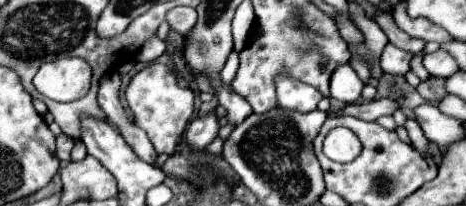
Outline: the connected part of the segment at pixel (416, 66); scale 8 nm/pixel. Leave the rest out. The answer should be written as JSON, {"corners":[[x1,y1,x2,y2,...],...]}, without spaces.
{"corners":[[421,51,417,55,413,57,410,62,411,70,421,79,421,82,424,82,429,79,430,75,427,70,423,67,422,59,424,56,424,52]]}

